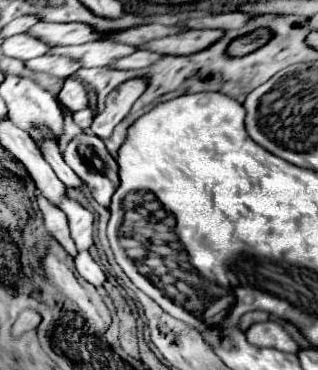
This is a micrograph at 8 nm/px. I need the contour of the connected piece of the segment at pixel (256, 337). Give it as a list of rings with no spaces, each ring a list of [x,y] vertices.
[[[261,322],[253,324],[247,330],[247,340],[255,346],[265,346],[265,348],[275,348],[281,352],[299,352],[297,342],[283,330],[281,324],[277,322]]]

